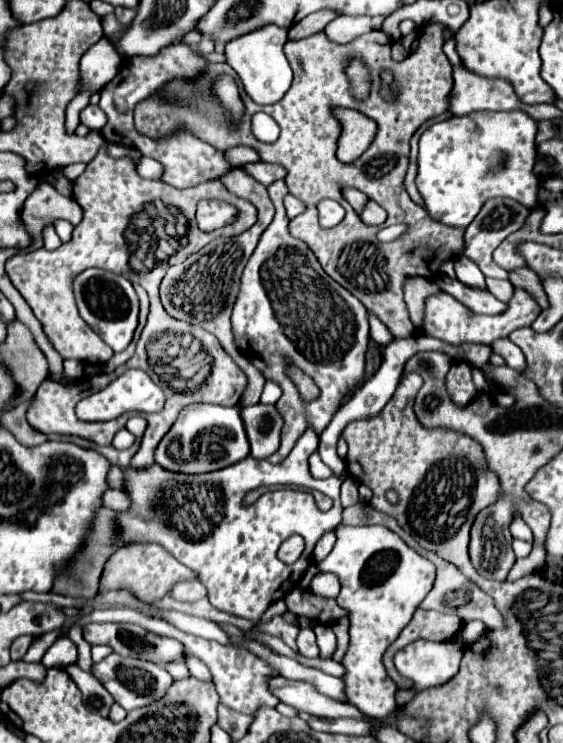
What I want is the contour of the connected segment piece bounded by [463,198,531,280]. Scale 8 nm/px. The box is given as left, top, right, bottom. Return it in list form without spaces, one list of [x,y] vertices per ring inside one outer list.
[[[493,198],[489,202],[485,202],[485,206],[477,214],[477,218],[465,230],[465,250],[463,250],[463,254],[469,256],[471,260],[475,260],[481,266],[485,276],[507,280],[509,272],[501,272],[501,268],[493,262],[491,254],[509,234],[513,234],[513,232],[517,232],[525,226],[525,220],[527,220],[529,214],[531,214],[531,210],[527,206],[523,206],[523,204],[519,204],[511,198]]]

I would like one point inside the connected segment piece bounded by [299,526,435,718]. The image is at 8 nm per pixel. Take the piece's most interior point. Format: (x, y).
(382, 580)

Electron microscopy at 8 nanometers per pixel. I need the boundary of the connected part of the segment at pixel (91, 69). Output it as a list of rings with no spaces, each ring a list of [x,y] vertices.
[[[101,38],[97,44],[93,44],[81,58],[81,90],[77,98],[67,106],[67,120],[65,130],[67,134],[75,134],[79,126],[79,112],[89,104],[89,96],[99,92],[105,82],[111,82],[111,78],[119,72],[121,56],[117,50],[113,50],[111,42],[107,38]]]

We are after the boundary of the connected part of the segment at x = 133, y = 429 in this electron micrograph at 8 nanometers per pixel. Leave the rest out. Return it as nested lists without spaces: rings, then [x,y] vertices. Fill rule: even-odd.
[[[131,416],[131,418],[127,420],[127,430],[129,430],[133,436],[137,436],[137,438],[143,436],[145,428],[147,428],[147,420],[145,420],[143,416]]]

